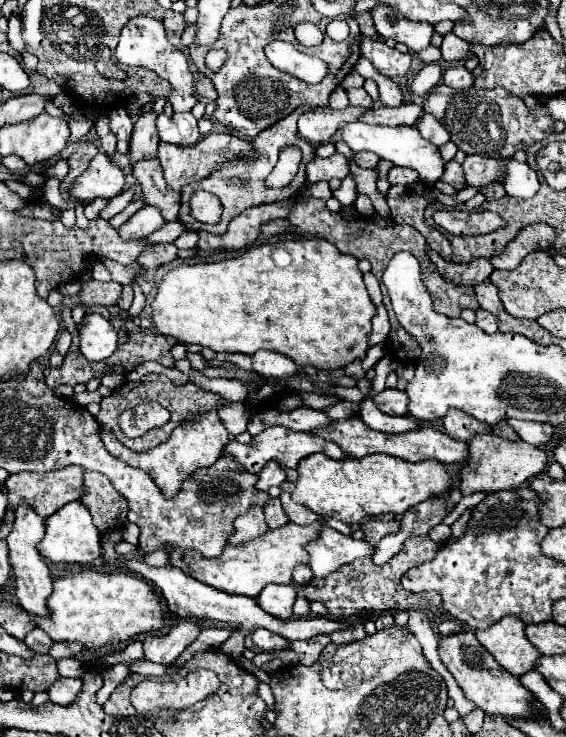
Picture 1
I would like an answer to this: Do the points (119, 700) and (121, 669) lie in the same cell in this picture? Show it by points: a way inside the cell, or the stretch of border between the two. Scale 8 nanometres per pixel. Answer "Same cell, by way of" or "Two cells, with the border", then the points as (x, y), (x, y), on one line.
Two cells, with the border (102, 705), (111, 697), (111, 694), (115, 691), (115, 688), (117, 688), (117, 686), (130, 673)

